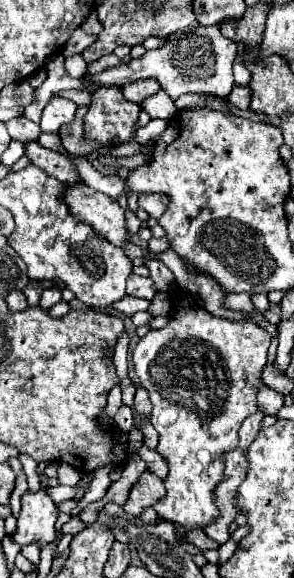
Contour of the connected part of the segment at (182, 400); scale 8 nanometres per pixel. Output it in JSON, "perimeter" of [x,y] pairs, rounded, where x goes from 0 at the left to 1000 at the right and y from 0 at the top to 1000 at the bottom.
{"perimeter":[[[605,529],[599,540],[578,543],[571,561],[551,571],[510,571],[456,606],[456,637],[490,668],[510,678],[517,706],[517,737],[544,751],[537,782],[571,799],[578,820],[558,834],[565,858],[544,865],[524,882],[565,903],[605,907],[605,924],[619,934],[639,934],[639,920],[660,913],[694,917],[735,896],[748,896],[748,882],[728,872],[728,848],[762,830],[762,782],[810,765],[816,734],[878,709],[871,685],[891,671],[891,640],[912,626],[918,581],[857,554],[844,557],[789,557],[755,554],[701,540],[687,529]]]}

